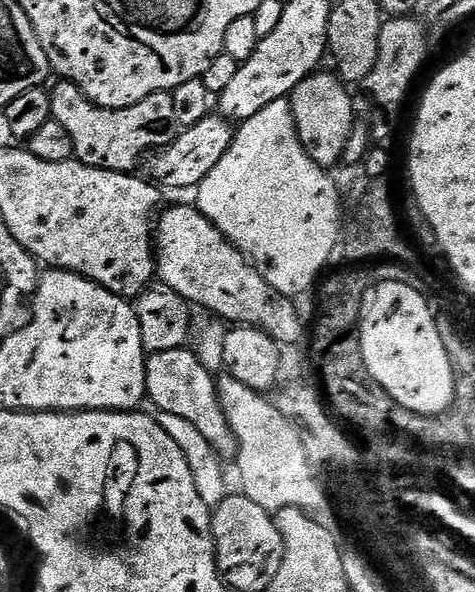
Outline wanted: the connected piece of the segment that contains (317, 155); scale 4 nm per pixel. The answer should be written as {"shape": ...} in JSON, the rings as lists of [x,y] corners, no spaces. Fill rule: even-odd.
{"shape":[[[319,70],[314,75],[304,78],[304,82],[295,86],[288,99],[292,106],[297,134],[305,152],[317,165],[330,170],[342,159],[344,145],[354,129],[356,117],[352,100],[346,93],[349,92],[347,85],[343,84],[337,75],[327,72]]]}

